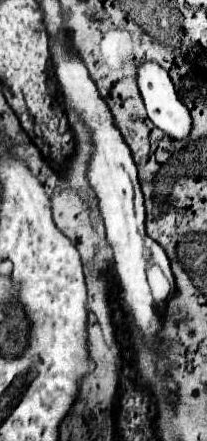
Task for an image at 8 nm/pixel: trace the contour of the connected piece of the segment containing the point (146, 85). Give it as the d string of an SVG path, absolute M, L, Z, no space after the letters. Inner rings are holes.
M141 63L137 67L137 87L147 117L155 127L175 139L183 139L183 135L191 133L191 115L179 101L165 69L157 63Z

